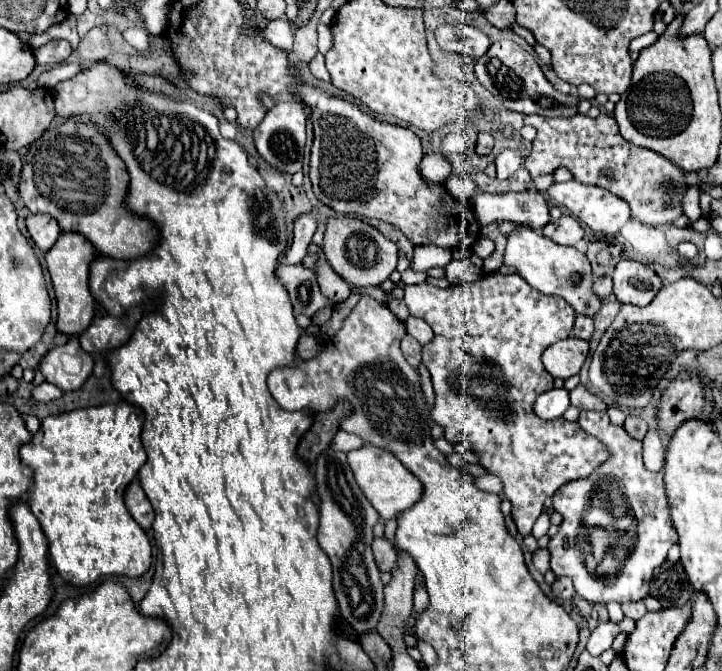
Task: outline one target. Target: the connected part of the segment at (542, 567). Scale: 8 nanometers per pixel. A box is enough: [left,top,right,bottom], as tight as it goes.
[533,548,550,574]

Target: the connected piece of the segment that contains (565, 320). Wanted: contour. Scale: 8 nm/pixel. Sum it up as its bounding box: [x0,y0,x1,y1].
[403,272,611,534]

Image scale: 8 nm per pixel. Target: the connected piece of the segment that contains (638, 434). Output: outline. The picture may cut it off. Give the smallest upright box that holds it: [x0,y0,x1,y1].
[624,417,648,441]

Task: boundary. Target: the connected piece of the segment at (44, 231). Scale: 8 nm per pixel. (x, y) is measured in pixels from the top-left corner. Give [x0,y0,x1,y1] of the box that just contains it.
[27,214,61,252]

